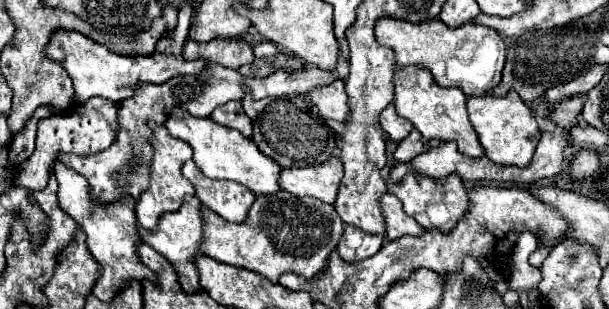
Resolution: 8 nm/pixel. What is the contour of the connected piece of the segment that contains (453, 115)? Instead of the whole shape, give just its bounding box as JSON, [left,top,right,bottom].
[394,67,482,157]

